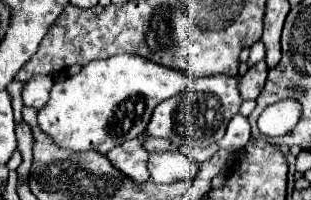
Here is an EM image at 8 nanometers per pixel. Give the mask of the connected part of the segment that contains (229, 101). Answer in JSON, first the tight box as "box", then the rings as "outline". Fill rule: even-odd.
{"box":[147,73,243,149],"outline":[[[223,73],[197,79],[195,91],[187,89],[187,93],[171,97],[155,107],[153,117],[147,125],[147,133],[151,137],[169,139],[173,149],[189,145],[207,147],[211,143],[217,143],[225,135],[227,123],[235,113],[239,113],[239,107],[243,103],[239,93],[239,81],[241,75],[223,75]]]}

